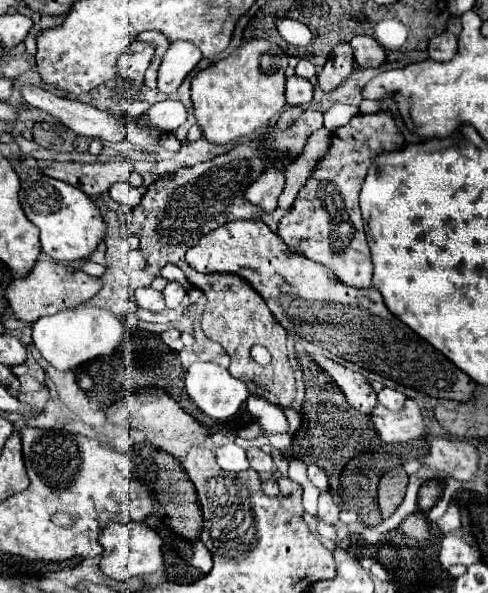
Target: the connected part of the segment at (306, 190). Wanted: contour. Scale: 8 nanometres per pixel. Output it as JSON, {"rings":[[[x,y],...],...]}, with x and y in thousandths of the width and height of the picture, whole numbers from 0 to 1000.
{"rings":[[[801,189],[732,192],[715,209],[682,219],[670,260],[645,277],[633,304],[613,320],[600,351],[572,374],[568,395],[592,422],[666,445],[711,482],[756,486],[764,452],[736,354],[736,320],[760,273],[781,256],[801,256],[822,246],[826,226],[818,223]]]}

